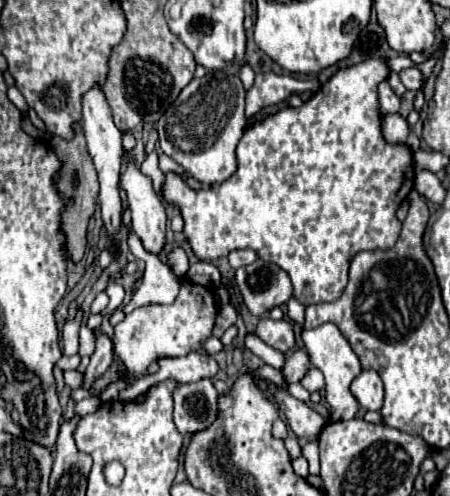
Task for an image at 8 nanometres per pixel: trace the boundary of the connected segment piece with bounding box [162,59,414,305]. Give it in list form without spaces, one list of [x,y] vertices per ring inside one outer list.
[[[368,59],[356,67],[346,67],[322,85],[302,107],[286,107],[246,129],[236,147],[238,169],[220,185],[210,189],[190,189],[174,173],[164,173],[162,195],[180,209],[184,235],[196,257],[214,261],[228,257],[234,249],[254,249],[260,259],[282,267],[294,285],[294,297],[304,305],[334,301],[348,283],[348,269],[360,251],[388,251],[400,235],[396,219],[398,205],[414,185],[412,151],[406,145],[390,145],[380,133],[380,109],[376,85],[388,77],[382,59]]]

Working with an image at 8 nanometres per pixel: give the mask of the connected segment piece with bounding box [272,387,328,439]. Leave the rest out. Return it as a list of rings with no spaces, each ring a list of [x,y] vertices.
[[[272,387],[272,395],[280,403],[280,409],[286,415],[288,427],[294,431],[296,437],[300,437],[300,439],[302,437],[316,437],[322,431],[322,427],[328,423],[326,417],[322,417],[318,411],[314,411],[306,403],[294,399],[286,391],[278,391],[276,387]]]

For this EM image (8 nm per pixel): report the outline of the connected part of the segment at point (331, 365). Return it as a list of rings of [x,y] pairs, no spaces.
[[[324,323],[318,325],[314,329],[304,329],[302,331],[302,339],[304,339],[304,347],[310,355],[310,361],[314,367],[318,367],[324,373],[326,379],[326,389],[324,389],[324,397],[332,409],[330,413],[330,421],[340,421],[340,419],[352,419],[358,411],[358,401],[354,399],[354,395],[350,393],[350,383],[352,379],[360,373],[360,361],[356,357],[356,353],[352,351],[348,339],[342,335],[342,331],[334,325],[334,323]]]

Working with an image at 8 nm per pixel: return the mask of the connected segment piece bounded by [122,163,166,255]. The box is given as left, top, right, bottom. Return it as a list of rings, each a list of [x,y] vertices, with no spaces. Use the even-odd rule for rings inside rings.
[[[128,163],[122,187],[128,193],[132,227],[142,239],[144,249],[154,255],[162,253],[166,245],[166,211],[160,197],[152,191],[152,181],[134,163]]]

